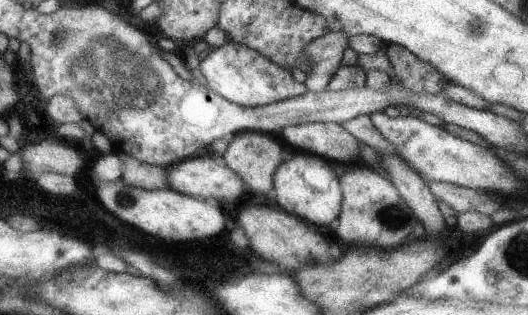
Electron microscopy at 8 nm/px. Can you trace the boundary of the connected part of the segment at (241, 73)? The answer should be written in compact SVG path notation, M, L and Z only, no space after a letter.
M226 40L218 48L209 48L207 56L199 62L201 74L208 88L229 102L242 107L255 108L276 103L308 91L305 83L297 83L288 70L263 58L256 50Z

